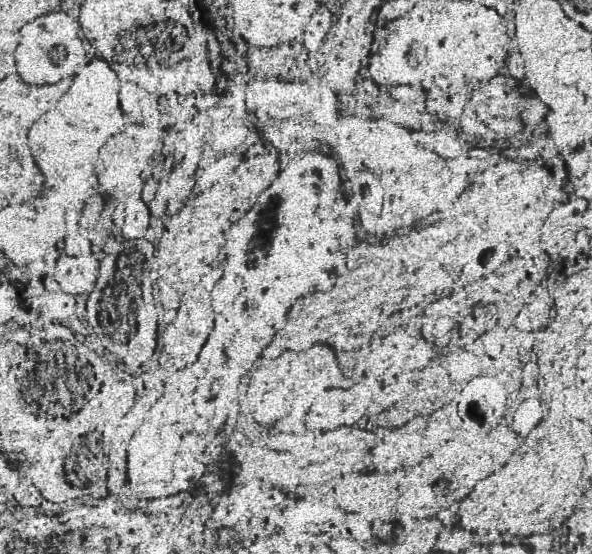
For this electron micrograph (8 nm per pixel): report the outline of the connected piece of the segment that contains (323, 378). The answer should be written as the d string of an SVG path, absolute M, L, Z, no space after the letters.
M321 342L313 344L309 350L303 350L303 352L287 350L273 360L261 358L247 384L247 400L251 406L251 418L257 424L273 424L275 420L289 414L291 404L301 392L335 390L335 388L347 388L347 386L349 386L349 380L339 372L333 348Z

